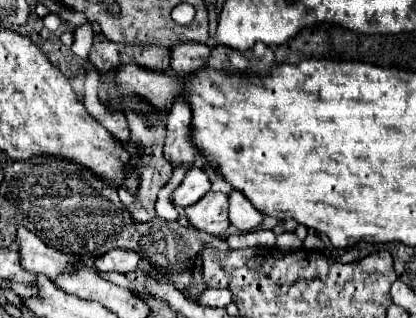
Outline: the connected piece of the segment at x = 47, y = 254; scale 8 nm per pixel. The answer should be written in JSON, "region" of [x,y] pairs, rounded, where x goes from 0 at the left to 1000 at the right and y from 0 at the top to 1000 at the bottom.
{"region":[[[46,711],[41,717],[41,780],[46,780],[46,811],[50,836],[65,855],[94,855],[108,862],[113,874],[142,868],[142,855],[161,855],[161,843],[185,824],[185,811],[151,805],[151,792],[137,792],[127,780],[113,780],[79,730],[65,717]]]}

